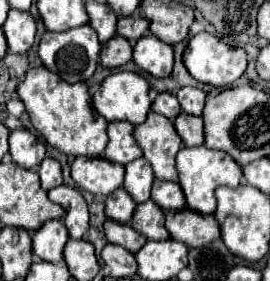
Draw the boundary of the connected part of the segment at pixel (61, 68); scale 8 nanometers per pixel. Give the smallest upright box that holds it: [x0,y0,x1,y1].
[38,25,100,83]

